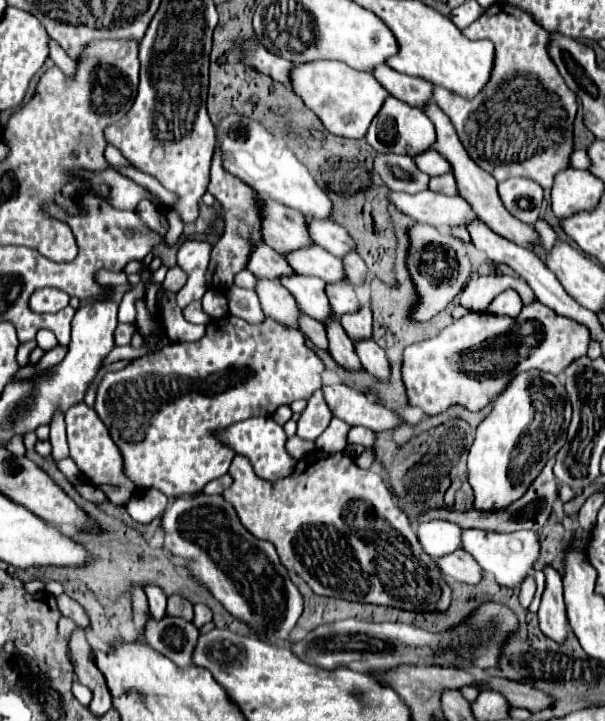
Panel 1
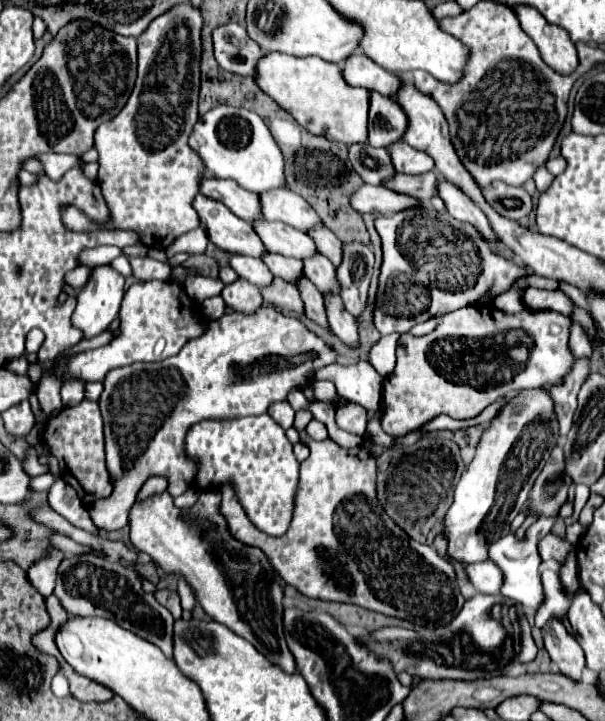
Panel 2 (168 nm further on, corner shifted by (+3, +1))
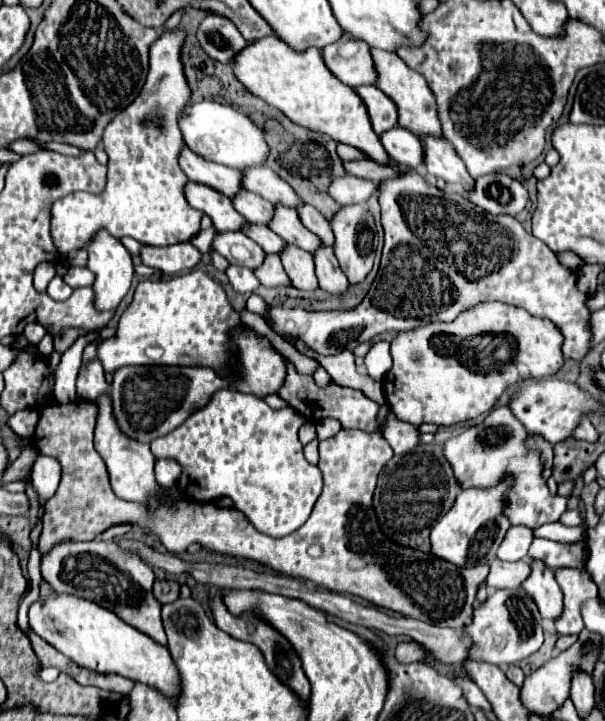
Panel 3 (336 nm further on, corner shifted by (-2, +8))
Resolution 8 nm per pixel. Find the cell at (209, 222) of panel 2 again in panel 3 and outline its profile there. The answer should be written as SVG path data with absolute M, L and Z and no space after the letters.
M188 181L184 185L184 197L190 203L190 207L206 213L212 219L216 231L240 231L246 223L246 219L240 219L240 215L236 215L230 197L222 195L220 191L208 185Z

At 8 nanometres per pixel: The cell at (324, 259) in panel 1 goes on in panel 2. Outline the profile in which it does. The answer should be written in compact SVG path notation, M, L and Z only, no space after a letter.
M261 220L261 222L255 222L253 228L263 240L263 244L267 246L267 250L273 254L299 258L299 260L305 260L317 254L317 246L309 234L303 234L283 222Z

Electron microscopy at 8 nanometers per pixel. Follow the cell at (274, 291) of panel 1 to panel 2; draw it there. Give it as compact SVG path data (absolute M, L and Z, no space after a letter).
M235 254L235 256L231 256L231 266L241 278L249 280L251 284L255 284L259 288L273 284L273 274L267 270L265 262L259 258L247 258L247 256Z

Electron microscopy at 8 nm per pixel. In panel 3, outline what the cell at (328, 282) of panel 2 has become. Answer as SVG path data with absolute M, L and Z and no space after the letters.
M282 203L274 205L274 215L268 221L268 227L278 233L286 243L292 243L308 253L316 251L316 247L320 247L320 239L310 233L298 219L298 213Z

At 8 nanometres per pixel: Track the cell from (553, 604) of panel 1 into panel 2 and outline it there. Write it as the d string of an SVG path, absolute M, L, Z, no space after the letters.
M551 618L543 628L543 642L551 660L559 664L559 670L569 678L579 680L581 670L585 668L585 656L579 642L567 632L559 618Z

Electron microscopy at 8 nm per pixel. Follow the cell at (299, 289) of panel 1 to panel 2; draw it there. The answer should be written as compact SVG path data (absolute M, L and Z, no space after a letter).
M265 254L263 262L273 272L273 276L279 276L279 278L283 278L285 282L289 282L293 286L297 286L299 280L305 276L303 262L299 262L295 258L283 258L279 254Z

